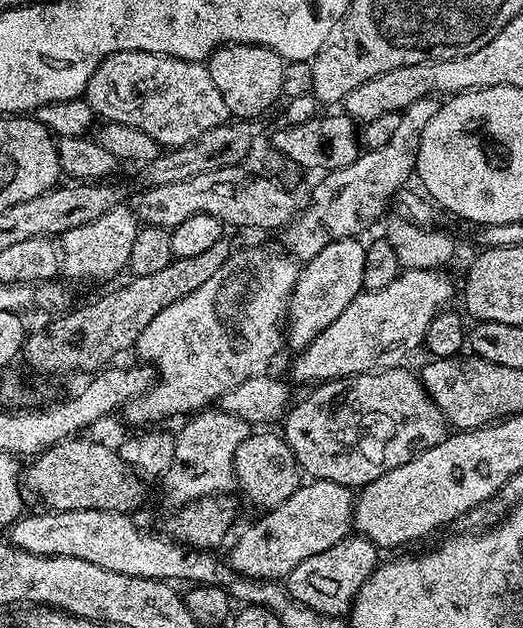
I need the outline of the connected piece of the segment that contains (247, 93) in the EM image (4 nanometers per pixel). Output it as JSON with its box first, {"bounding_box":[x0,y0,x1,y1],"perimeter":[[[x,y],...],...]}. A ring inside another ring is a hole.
{"bounding_box":[207,43,285,120],"perimeter":[[[233,43],[232,46],[220,46],[207,59],[211,80],[219,88],[223,104],[227,104],[230,115],[237,120],[257,120],[272,108],[281,98],[283,88],[283,68],[285,59],[266,46]]]}

